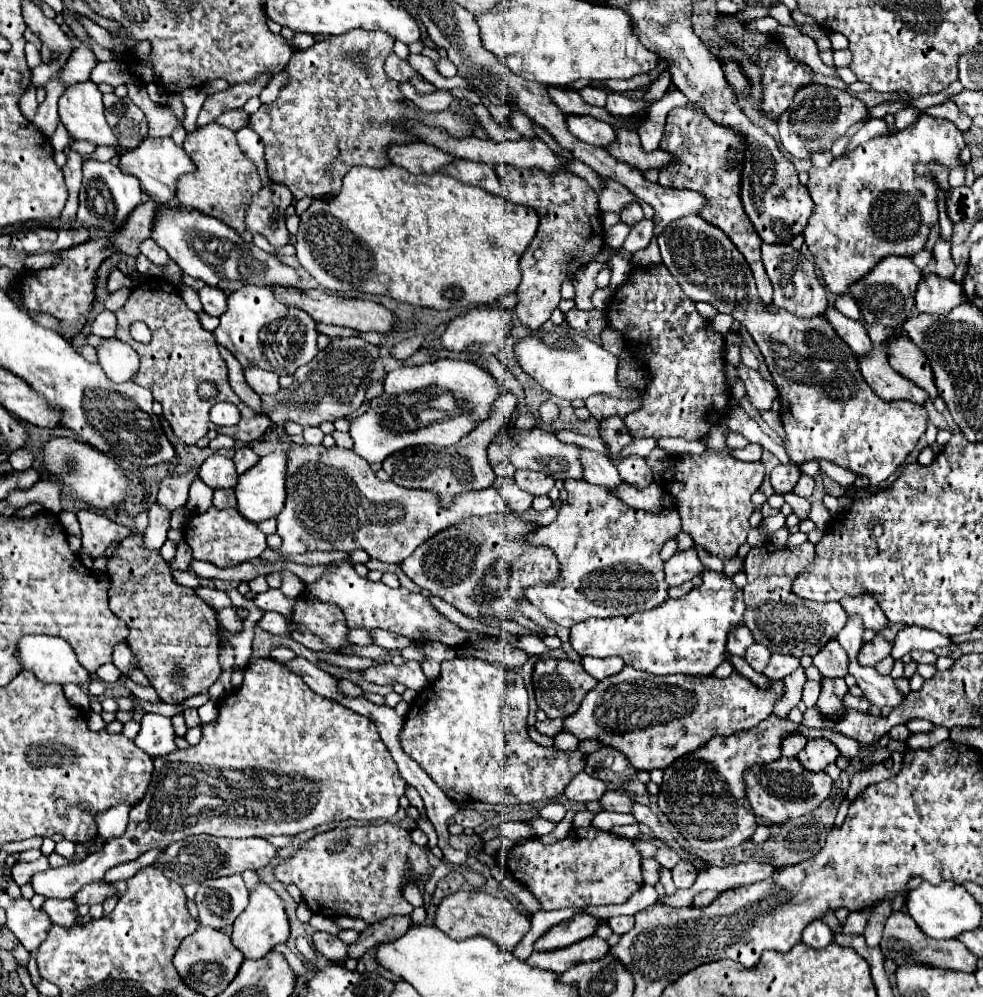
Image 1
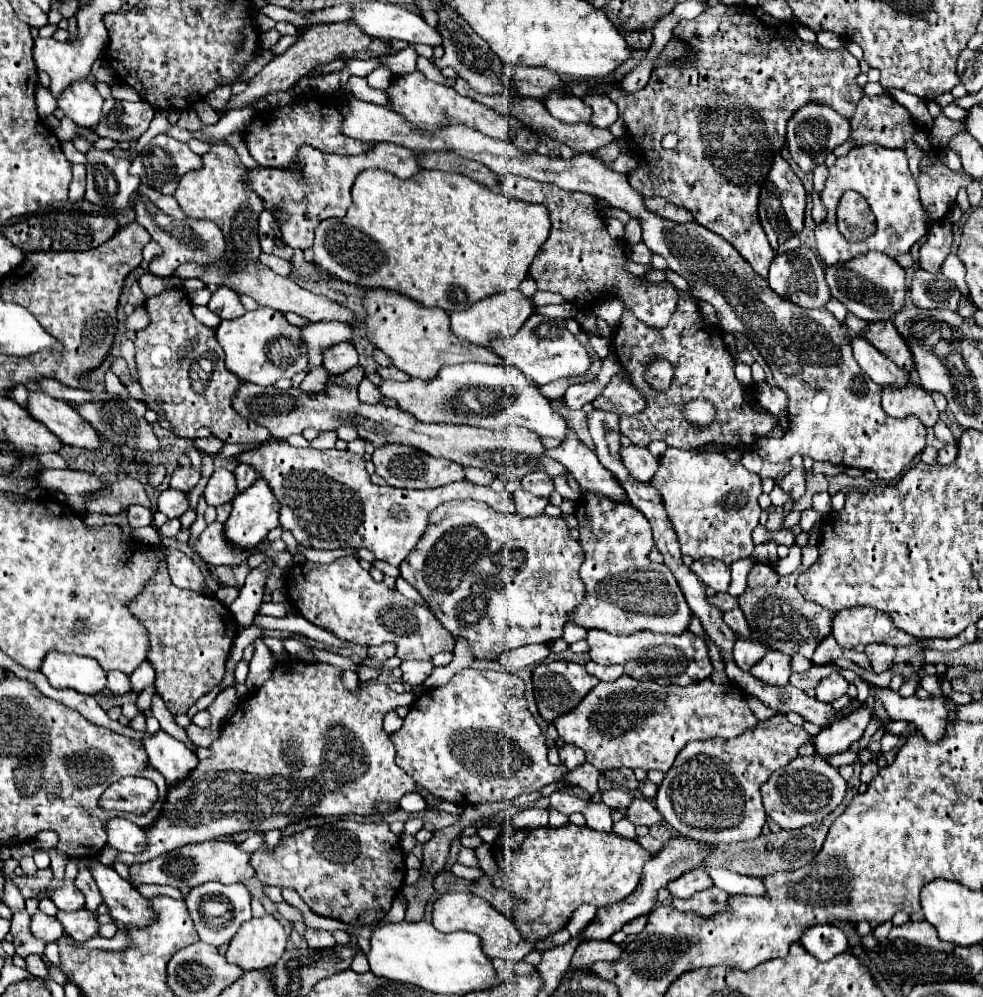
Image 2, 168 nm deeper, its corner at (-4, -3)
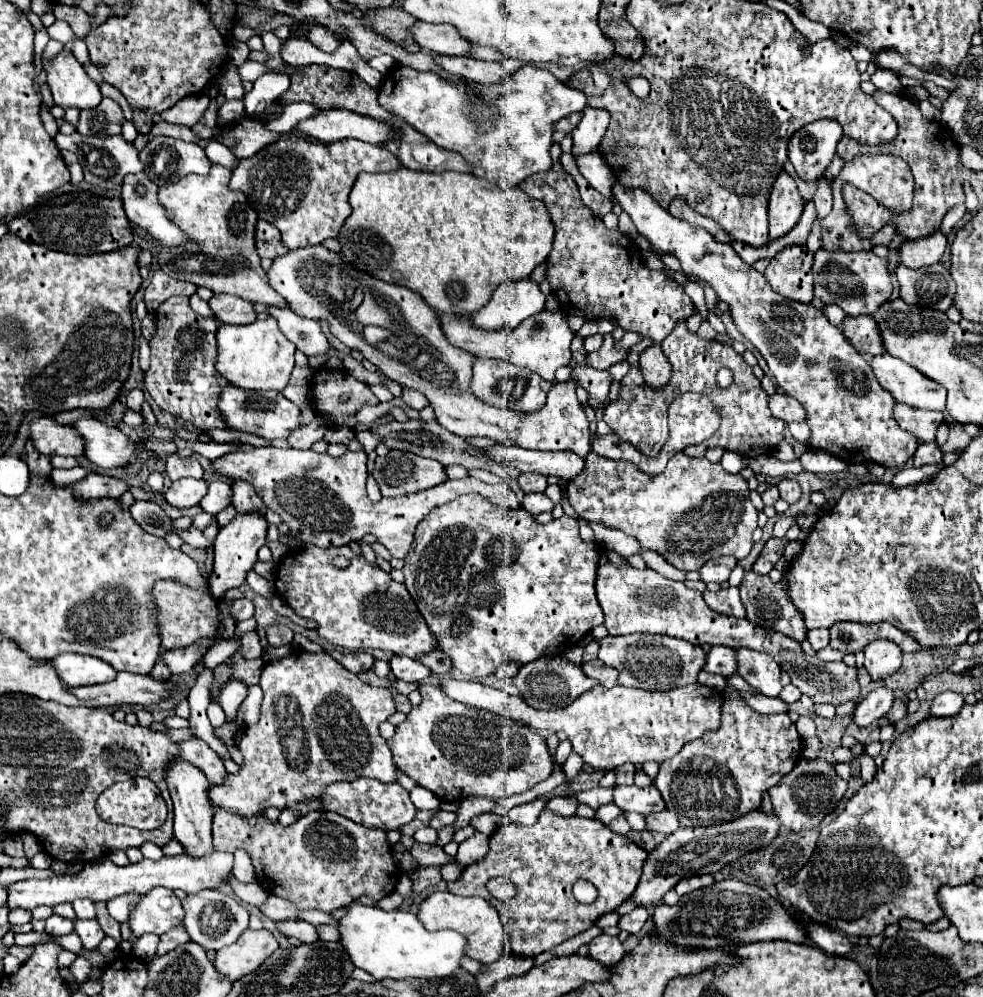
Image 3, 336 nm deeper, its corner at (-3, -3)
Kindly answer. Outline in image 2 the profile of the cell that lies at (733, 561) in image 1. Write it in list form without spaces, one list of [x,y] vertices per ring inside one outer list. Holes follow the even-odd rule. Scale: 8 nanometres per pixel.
[[[702,558],[696,560],[692,566],[692,572],[698,574],[698,578],[714,588],[716,592],[726,592],[730,586],[730,566],[720,562],[720,560],[712,560],[712,558]]]

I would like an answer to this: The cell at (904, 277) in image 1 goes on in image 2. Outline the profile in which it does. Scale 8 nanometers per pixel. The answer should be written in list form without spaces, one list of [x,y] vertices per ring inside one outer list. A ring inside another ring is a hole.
[[[876,250],[858,254],[842,264],[838,262],[836,266],[826,268],[826,284],[830,288],[832,298],[840,300],[848,312],[866,322],[892,320],[892,314],[896,314],[896,310],[904,306],[904,294],[906,294],[904,276],[906,276],[904,268],[894,258],[880,254]]]

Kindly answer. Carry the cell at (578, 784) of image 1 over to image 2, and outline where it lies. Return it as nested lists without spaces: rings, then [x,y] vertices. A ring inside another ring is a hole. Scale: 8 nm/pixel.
[[[606,790],[604,796],[602,796],[602,802],[610,808],[628,808],[632,804],[634,796],[630,792],[624,792],[624,790]]]

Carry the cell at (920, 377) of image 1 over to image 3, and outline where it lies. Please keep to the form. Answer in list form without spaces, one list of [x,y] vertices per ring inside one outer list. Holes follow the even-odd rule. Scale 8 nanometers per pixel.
[[[871,316],[845,318],[843,334],[853,342],[853,346],[859,352],[867,352],[871,356],[885,352],[883,350],[883,338],[879,338],[879,326],[875,326],[875,320]]]

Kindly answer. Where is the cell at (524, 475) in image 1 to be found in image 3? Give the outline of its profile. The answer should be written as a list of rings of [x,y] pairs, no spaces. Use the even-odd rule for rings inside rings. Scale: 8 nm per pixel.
[[[535,472],[522,473],[518,478],[518,483],[524,493],[545,492],[547,476],[535,474]]]

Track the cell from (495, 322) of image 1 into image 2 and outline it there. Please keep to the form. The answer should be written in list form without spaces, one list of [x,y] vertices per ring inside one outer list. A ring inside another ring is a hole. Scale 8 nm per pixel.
[[[508,290],[508,292],[488,296],[464,312],[452,312],[450,314],[450,328],[458,338],[488,348],[490,342],[496,338],[514,336],[534,310],[536,310],[536,304],[532,298],[526,298],[520,290]]]

